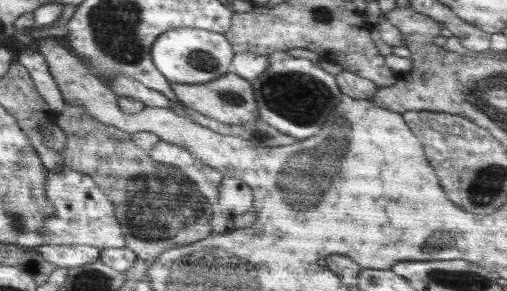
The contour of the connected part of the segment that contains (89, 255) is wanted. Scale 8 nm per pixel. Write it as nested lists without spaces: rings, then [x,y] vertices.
[[[89,244],[74,245],[39,245],[33,248],[36,254],[51,262],[56,267],[63,266],[67,268],[76,268],[83,264],[92,264],[100,260],[101,248]]]

